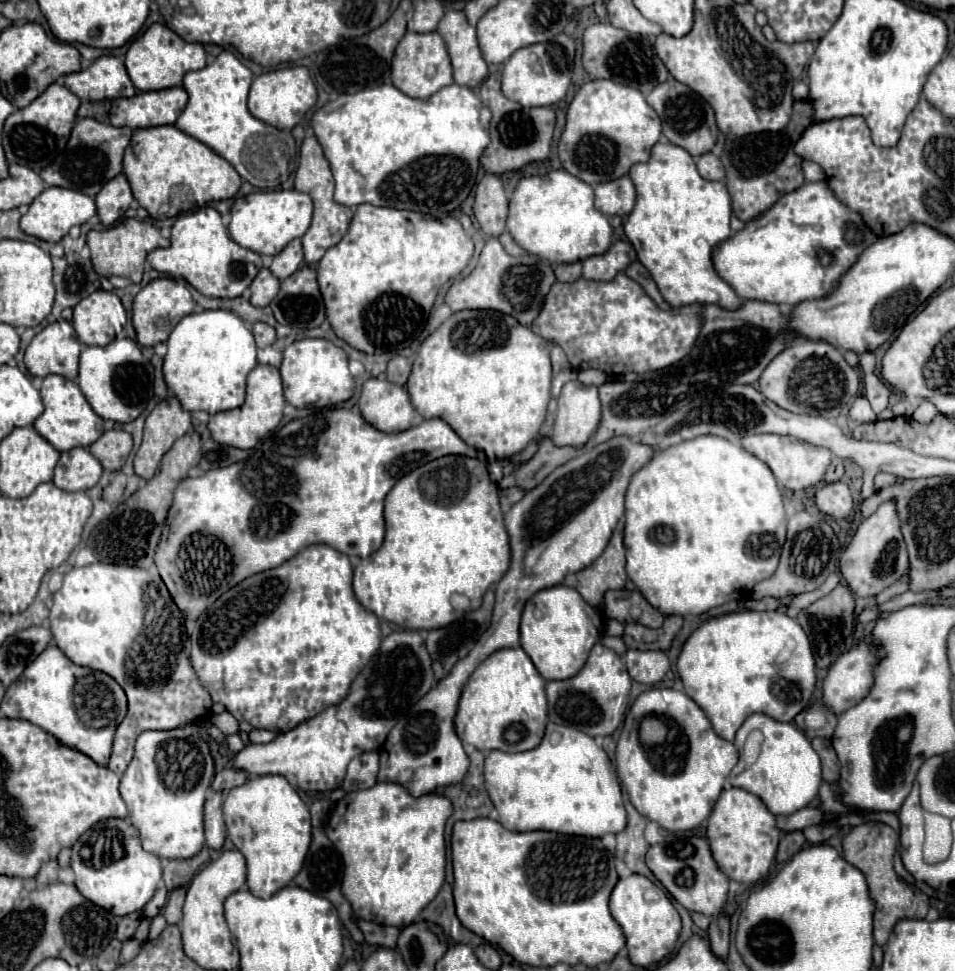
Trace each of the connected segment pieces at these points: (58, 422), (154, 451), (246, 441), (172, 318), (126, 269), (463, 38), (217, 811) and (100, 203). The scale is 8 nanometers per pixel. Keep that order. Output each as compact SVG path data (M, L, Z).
M47 375L41 387L41 399L45 411L35 419L35 429L41 437L45 437L57 451L69 451L73 447L89 447L95 443L103 433L103 419L91 409L89 401L81 393L79 385L61 377L61 375Z
M167 397L155 405L145 421L143 443L135 453L133 467L137 477L151 479L161 457L171 449L175 439L183 437L191 427L191 413L181 407L175 397Z
M257 365L247 375L247 399L245 399L245 403L237 409L215 413L209 419L211 437L221 445L239 447L239 449L253 449L259 439L263 439L267 433L271 433L279 425L279 421L283 419L283 407L285 407L285 397L283 397L279 369L273 365Z
M155 279L149 285L145 285L139 295L133 301L133 313L131 321L137 333L137 342L143 347L155 347L161 341L167 341L169 333L175 329L175 325L189 313L195 311L195 301L189 293L189 289L175 279Z
M127 218L119 221L117 225L109 227L109 229L89 231L87 233L87 245L91 249L93 269L103 277L119 275L119 277L127 277L133 283L139 283L141 275L143 275L143 263L145 263L147 253L157 249L157 247L170 245L170 229L153 227L147 221L149 220L140 221L136 218Z
M447 11L437 27L437 33L445 39L455 83L477 89L487 77L487 63L479 51L475 27L467 23L461 11Z
M211 791L205 801L205 839L211 849L221 849L225 841L225 821L221 815L223 799L223 791Z
M125 175L113 177L109 183L105 183L105 187L101 187L101 191L95 197L97 215L101 223L105 227L117 223L129 209L131 201L133 201L133 193Z

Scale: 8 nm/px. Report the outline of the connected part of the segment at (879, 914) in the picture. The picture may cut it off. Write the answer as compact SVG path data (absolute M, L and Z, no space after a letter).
M869 821L863 825L853 827L845 837L843 837L843 855L853 863L857 869L861 869L867 879L869 879L869 891L877 903L875 919L873 919L873 933L875 933L875 943L883 947L889 939L889 933L893 925L899 919L923 919L929 911L929 901L927 895L905 883L895 871L893 871L893 855L897 847L897 833L879 821Z

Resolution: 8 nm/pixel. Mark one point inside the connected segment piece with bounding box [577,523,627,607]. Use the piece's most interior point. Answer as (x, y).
(608, 572)

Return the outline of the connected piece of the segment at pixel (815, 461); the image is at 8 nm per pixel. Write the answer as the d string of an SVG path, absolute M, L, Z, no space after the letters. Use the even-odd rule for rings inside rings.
M747 435L745 439L741 439L741 445L753 453L755 457L759 457L761 461L765 461L775 479L785 485L787 489L791 491L797 491L797 489L807 489L811 485L817 485L823 481L823 475L831 463L831 451L825 449L825 447L817 447L817 445L811 445L811 443L805 443L805 441L799 441L799 439L793 439L793 437L783 437L783 435Z

